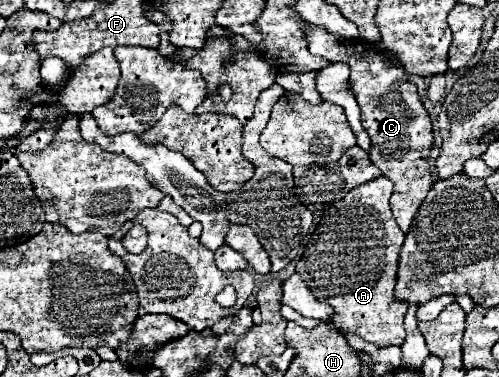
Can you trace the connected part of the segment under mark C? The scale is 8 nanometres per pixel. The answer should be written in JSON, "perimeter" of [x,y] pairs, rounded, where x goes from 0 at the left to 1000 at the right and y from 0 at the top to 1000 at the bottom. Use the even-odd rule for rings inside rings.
{"perimeter":[[[613,69],[617,127],[629,149],[657,154],[661,164],[693,164],[701,175],[701,233],[725,292],[725,329],[745,371],[741,424],[762,446],[762,456],[790,483],[790,509],[782,525],[786,568],[806,615],[818,615],[830,568],[838,562],[846,531],[866,499],[866,462],[854,414],[866,393],[866,329],[854,286],[846,281],[834,228],[814,218],[810,186],[798,170],[782,170],[745,111],[709,101],[673,101],[649,74]]]}

